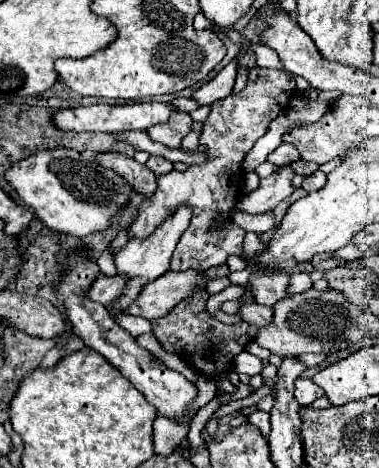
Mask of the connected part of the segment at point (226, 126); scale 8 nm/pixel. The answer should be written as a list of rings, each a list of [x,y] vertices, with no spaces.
[[[253,68],[249,74],[249,82],[241,92],[231,92],[229,96],[211,104],[211,114],[203,124],[201,130],[201,146],[207,150],[207,164],[191,165],[185,172],[169,172],[159,176],[155,194],[143,202],[139,208],[137,220],[129,228],[131,238],[145,240],[157,226],[167,220],[167,216],[175,214],[179,206],[189,206],[193,210],[193,218],[189,228],[185,230],[181,242],[175,248],[171,258],[171,270],[209,270],[211,266],[225,264],[231,254],[243,252],[243,238],[245,230],[233,224],[231,220],[217,222],[217,214],[225,214],[234,207],[241,192],[243,170],[241,162],[245,154],[253,148],[257,138],[261,138],[271,120],[275,120],[287,98],[283,94],[295,94],[295,82],[289,78],[285,70],[267,70],[267,68]]]

